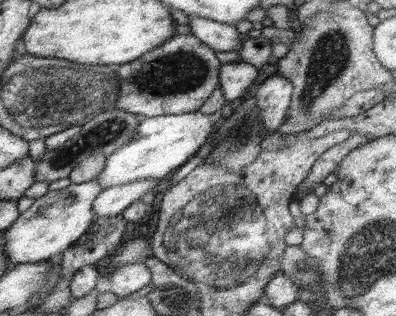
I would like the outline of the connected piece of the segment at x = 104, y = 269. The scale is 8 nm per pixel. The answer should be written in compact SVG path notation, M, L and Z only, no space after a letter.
M145 238L125 240L120 249L99 265L102 276L109 277L114 270L120 269L127 264L134 264L138 259L144 262L146 258L152 257L152 250Z

